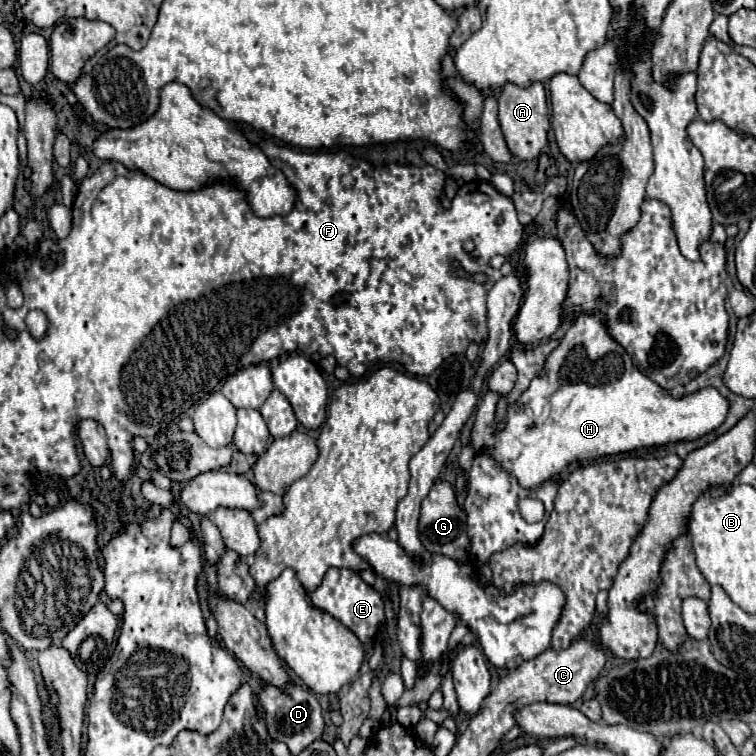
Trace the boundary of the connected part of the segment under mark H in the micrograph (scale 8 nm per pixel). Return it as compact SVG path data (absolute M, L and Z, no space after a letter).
M595 313L577 315L559 347L547 357L543 369L545 375L535 377L531 385L519 395L519 399L507 405L503 427L499 427L495 419L495 407L501 395L487 391L477 405L475 425L469 439L469 445L477 453L487 453L525 489L539 489L545 481L561 475L571 463L581 459L597 459L603 455L627 453L641 447L699 439L715 431L725 421L729 411L729 399L715 391L715 387L701 387L693 393L685 393L683 397L673 397L669 389L663 389L651 381L647 375L633 367L631 357L607 335L601 315Z

